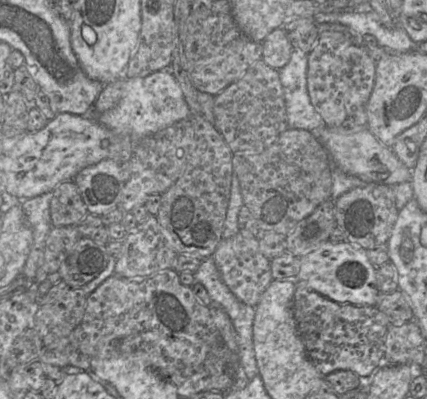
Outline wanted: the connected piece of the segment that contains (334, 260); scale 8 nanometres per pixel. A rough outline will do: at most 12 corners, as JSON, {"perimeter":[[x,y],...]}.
{"perimeter":[[328,240],[300,257],[298,280],[340,305],[376,306],[366,250]]}

